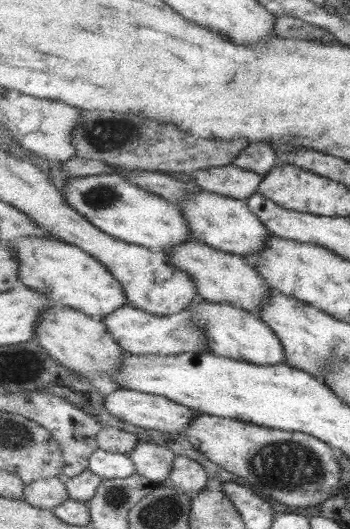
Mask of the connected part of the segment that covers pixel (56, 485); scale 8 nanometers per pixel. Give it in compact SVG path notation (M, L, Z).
M62 478L41 479L25 486L25 500L34 507L54 510L68 498L69 491Z

